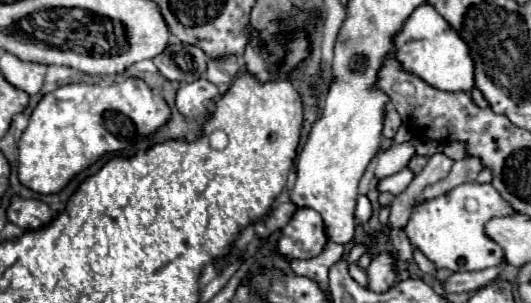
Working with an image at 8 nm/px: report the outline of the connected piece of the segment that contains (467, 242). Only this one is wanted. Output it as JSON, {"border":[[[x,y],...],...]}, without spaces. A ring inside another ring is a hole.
{"border":[[[464,183],[452,189],[450,193],[430,199],[422,205],[418,205],[408,225],[404,227],[410,243],[418,247],[436,269],[450,269],[450,271],[482,271],[492,265],[500,265],[504,251],[498,243],[486,237],[484,223],[492,217],[510,215],[514,209],[510,205],[504,205],[504,199],[492,189],[490,183],[478,185],[478,183]]]}

